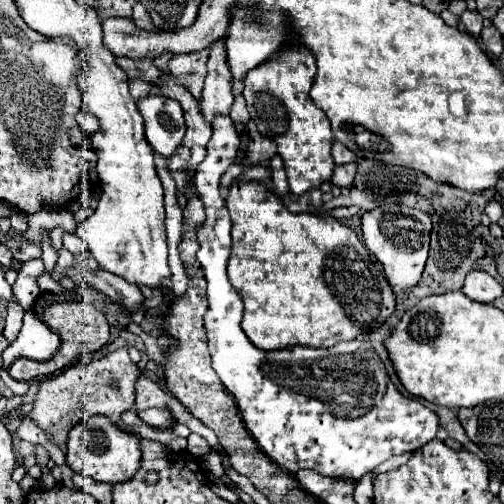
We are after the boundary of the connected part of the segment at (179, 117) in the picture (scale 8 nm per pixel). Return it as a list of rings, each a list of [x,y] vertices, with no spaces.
[[[149,94],[139,102],[139,112],[145,120],[145,136],[153,150],[163,156],[175,154],[187,130],[181,104],[161,94]]]

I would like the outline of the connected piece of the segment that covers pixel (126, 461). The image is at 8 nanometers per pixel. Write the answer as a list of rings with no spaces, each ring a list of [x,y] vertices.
[[[91,416],[69,430],[67,438],[67,464],[97,482],[117,484],[131,480],[141,464],[141,438],[115,426],[107,416]]]

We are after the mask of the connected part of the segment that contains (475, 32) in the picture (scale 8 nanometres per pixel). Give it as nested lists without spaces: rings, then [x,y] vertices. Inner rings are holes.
[[[467,10],[467,12],[461,16],[461,22],[463,22],[465,30],[467,30],[471,36],[479,38],[479,32],[481,32],[481,28],[483,28],[483,18],[481,18],[479,12],[469,12],[469,10]]]

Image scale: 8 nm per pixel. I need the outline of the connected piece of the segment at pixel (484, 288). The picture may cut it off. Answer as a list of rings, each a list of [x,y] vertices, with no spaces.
[[[471,270],[465,278],[463,292],[477,302],[493,302],[499,296],[503,296],[503,286],[487,272],[483,270]]]

